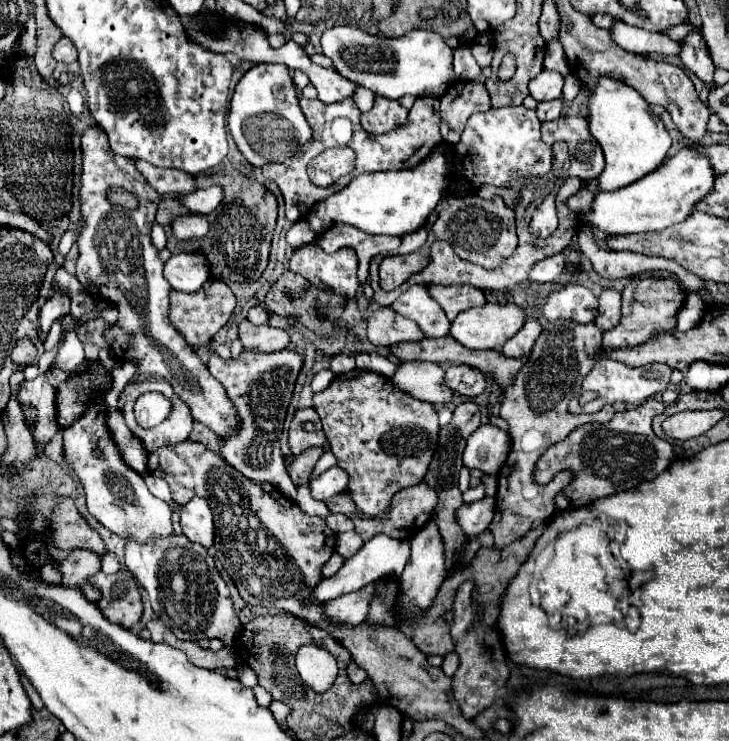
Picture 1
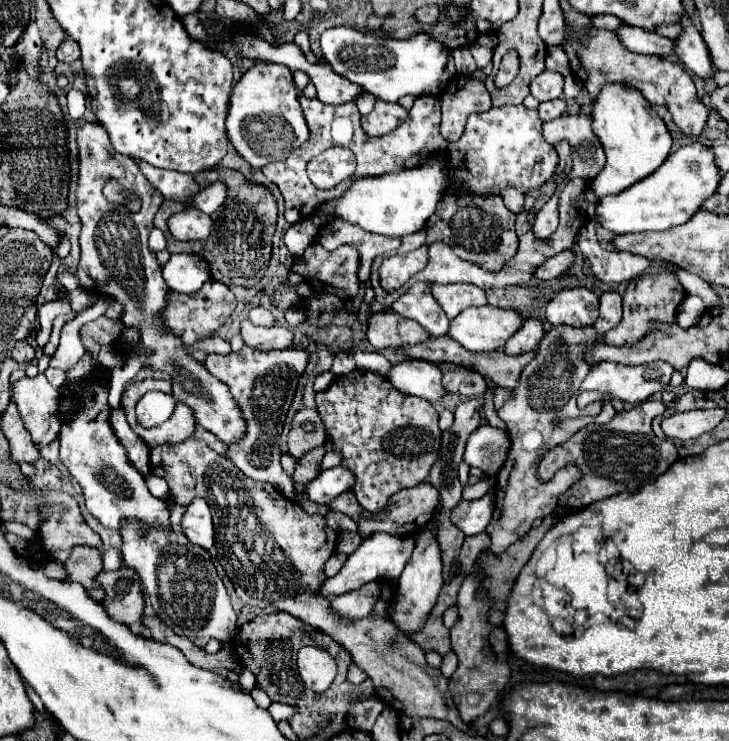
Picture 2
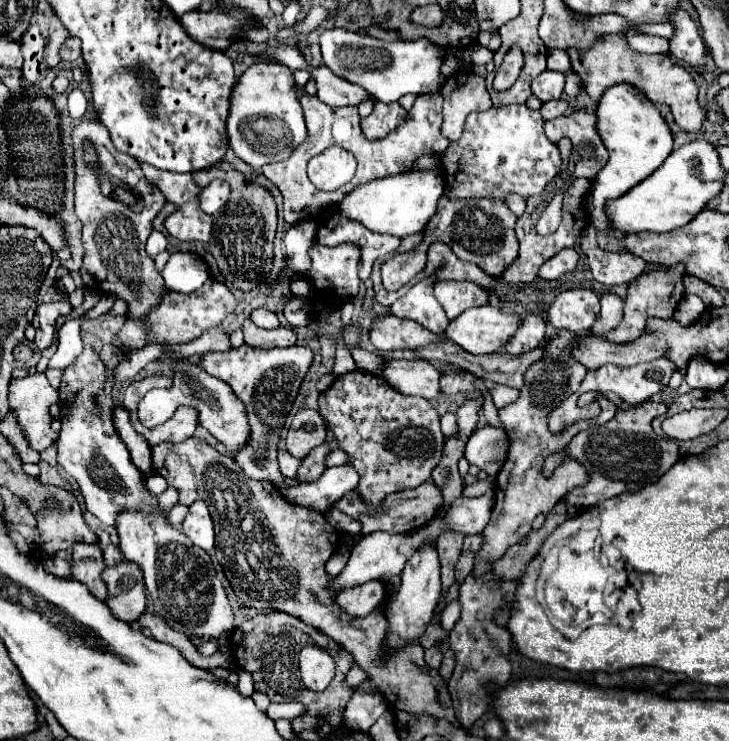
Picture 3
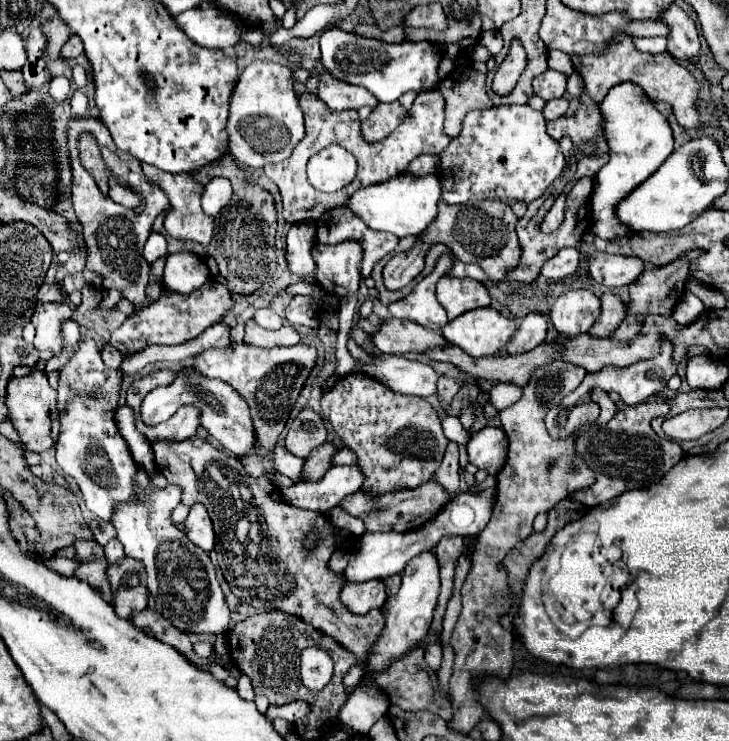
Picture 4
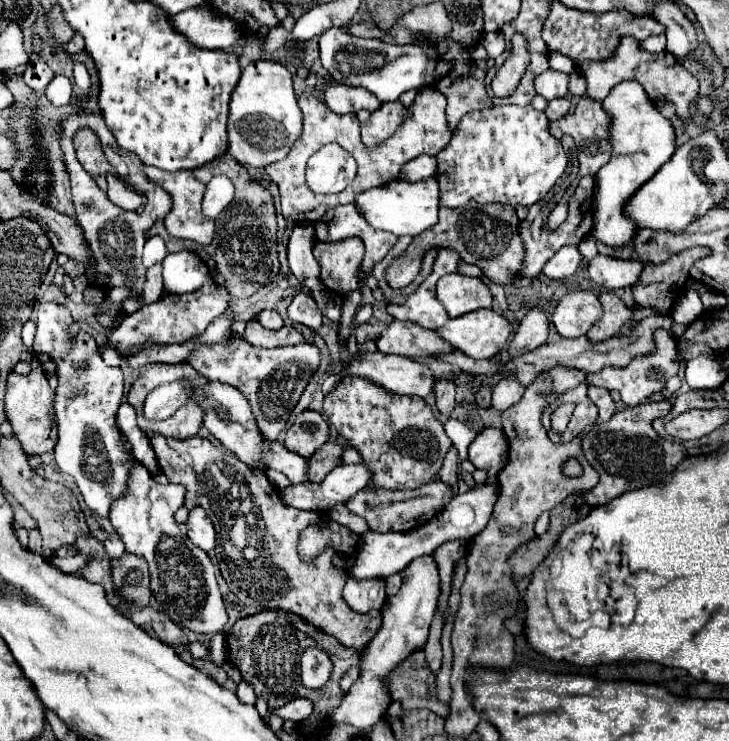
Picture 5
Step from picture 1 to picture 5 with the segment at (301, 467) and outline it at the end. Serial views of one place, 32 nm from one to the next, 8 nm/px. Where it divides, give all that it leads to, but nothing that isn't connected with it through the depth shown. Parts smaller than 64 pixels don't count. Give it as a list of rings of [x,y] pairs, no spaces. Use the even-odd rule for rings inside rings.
[[[326,442],[310,460],[310,468],[308,468],[308,478],[310,482],[322,482],[324,476],[328,472],[332,472],[332,468],[338,468],[342,466],[342,452],[344,452],[344,446],[340,444],[334,444],[334,442]]]

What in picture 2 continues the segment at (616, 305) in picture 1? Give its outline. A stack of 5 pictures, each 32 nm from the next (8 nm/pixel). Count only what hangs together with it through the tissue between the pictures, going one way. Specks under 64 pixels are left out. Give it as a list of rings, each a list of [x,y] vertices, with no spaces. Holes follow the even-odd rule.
[[[604,292],[600,296],[600,316],[594,322],[596,332],[604,336],[622,320],[622,298],[616,292]]]

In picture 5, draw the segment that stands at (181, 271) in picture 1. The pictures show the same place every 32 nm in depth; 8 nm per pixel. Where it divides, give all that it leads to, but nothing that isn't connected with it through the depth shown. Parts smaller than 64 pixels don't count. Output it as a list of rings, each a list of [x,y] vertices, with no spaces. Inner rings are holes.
[[[194,252],[168,254],[162,260],[164,290],[168,294],[188,294],[204,286],[210,280],[208,266]]]

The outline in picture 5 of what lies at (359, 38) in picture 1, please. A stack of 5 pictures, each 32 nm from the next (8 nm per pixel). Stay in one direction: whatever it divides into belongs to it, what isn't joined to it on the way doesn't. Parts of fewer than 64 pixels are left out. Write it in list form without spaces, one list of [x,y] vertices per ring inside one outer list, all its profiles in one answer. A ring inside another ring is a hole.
[[[332,28],[326,30],[320,36],[320,60],[322,66],[330,72],[330,76],[344,86],[362,86],[366,90],[370,90],[374,96],[378,96],[380,102],[394,102],[400,98],[400,94],[404,94],[406,90],[412,88],[422,88],[422,84],[434,84],[434,66],[436,66],[436,56],[430,58],[426,54],[426,44],[406,44],[406,46],[396,46],[396,44],[386,44],[380,40],[364,40],[364,38],[356,38],[346,34],[346,30],[342,28]]]

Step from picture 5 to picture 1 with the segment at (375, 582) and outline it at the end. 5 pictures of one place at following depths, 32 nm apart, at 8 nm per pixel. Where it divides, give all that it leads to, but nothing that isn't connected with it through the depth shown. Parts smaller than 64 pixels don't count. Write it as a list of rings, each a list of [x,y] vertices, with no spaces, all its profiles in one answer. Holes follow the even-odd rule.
[[[368,584],[356,592],[338,596],[336,600],[328,602],[326,616],[336,624],[360,624],[368,616],[368,608],[374,594],[376,586]]]

